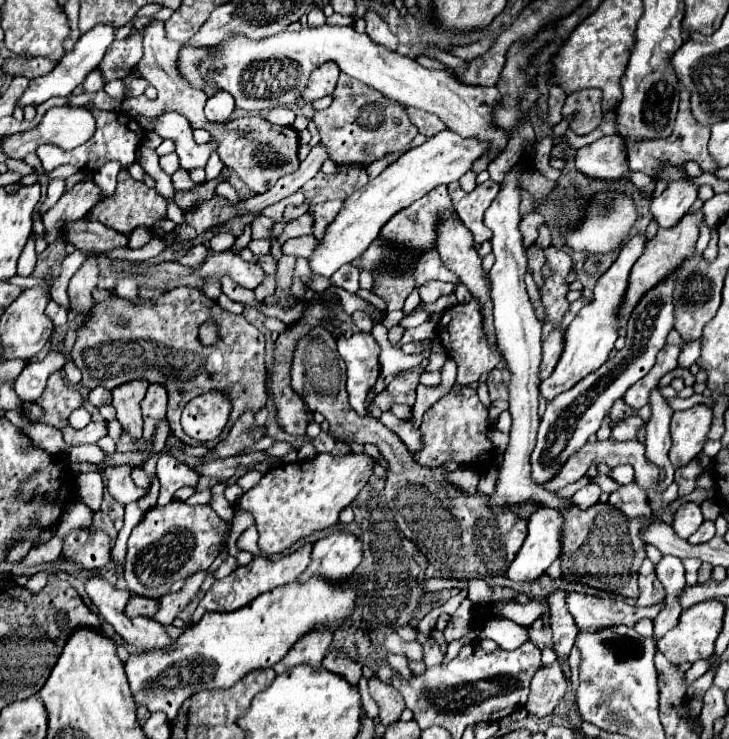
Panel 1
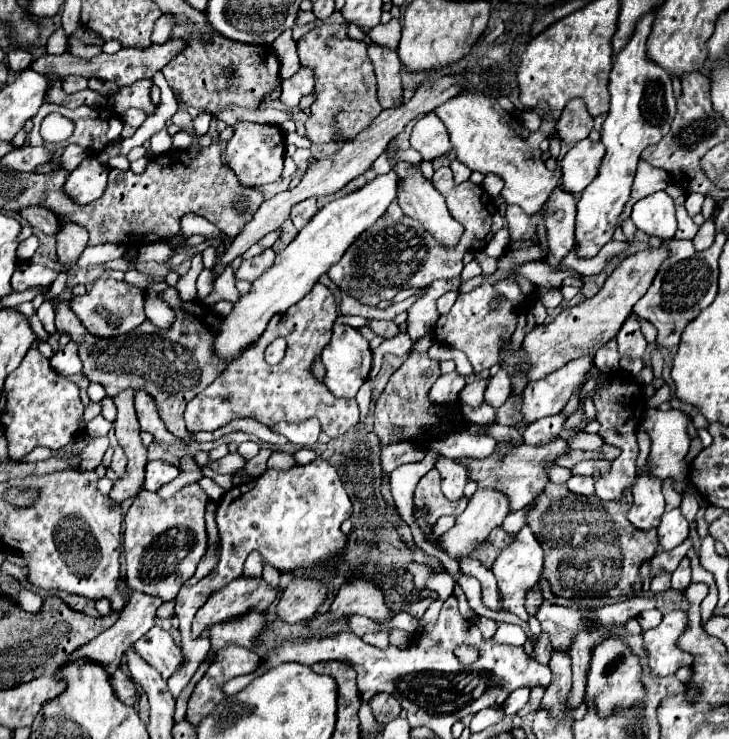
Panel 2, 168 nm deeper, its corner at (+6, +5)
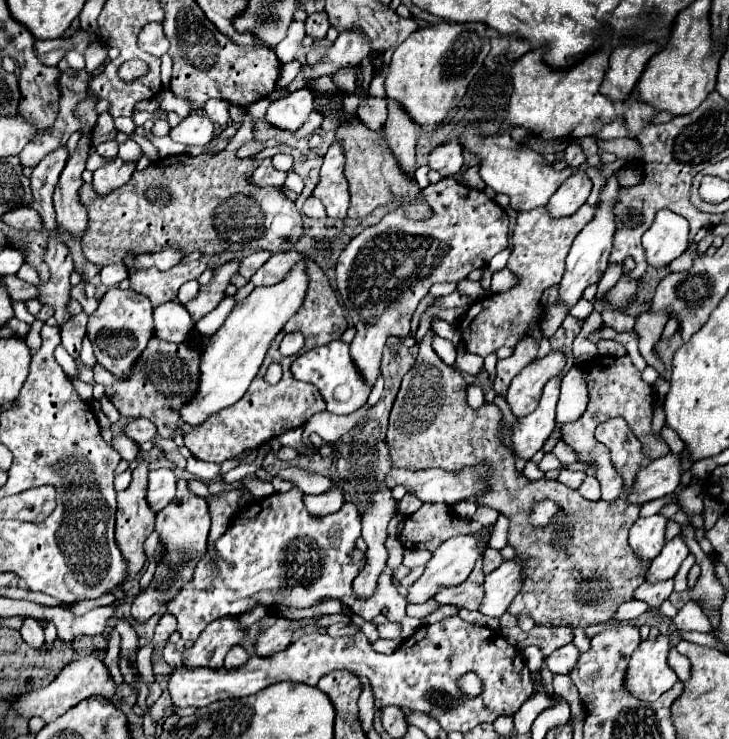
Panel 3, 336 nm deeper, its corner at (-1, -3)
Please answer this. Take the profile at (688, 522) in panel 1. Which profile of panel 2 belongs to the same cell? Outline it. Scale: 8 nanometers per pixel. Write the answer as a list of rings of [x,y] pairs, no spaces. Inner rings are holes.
[[[672,509],[666,511],[662,515],[660,527],[658,527],[658,537],[660,537],[660,545],[664,547],[664,551],[674,549],[676,545],[680,545],[680,541],[684,541],[684,537],[688,537],[688,521],[684,519],[684,515],[680,513],[680,509]]]

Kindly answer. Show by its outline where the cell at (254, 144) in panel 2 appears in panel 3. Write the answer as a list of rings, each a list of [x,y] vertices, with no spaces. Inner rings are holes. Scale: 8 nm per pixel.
[[[265,159],[265,161],[257,167],[257,171],[253,173],[251,181],[255,181],[255,185],[275,185],[275,187],[281,187],[283,181],[285,181],[285,177],[287,177],[285,171],[273,169],[271,159]]]

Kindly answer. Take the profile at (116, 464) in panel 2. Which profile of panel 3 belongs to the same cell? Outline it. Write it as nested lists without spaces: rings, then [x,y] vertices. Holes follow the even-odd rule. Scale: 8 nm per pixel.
[[[117,435],[117,437],[113,437],[111,447],[113,447],[117,453],[121,453],[121,457],[123,457],[125,461],[133,461],[133,459],[137,457],[137,453],[139,453],[135,441],[127,439],[125,435]]]

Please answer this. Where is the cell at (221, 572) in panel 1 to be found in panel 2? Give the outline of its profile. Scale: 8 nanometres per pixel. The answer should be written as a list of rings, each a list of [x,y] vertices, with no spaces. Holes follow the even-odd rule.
[[[316,457],[312,463],[306,465],[292,465],[286,471],[268,469],[264,475],[240,483],[224,493],[216,509],[216,523],[222,539],[222,557],[210,575],[200,579],[196,585],[182,587],[176,595],[176,617],[180,619],[180,647],[184,662],[167,681],[175,700],[210,650],[208,638],[194,640],[190,635],[192,617],[196,615],[198,607],[204,605],[210,593],[242,575],[244,561],[252,549],[260,551],[262,559],[274,565],[278,571],[298,571],[304,567],[312,567],[322,563],[330,555],[340,553],[346,541],[340,525],[350,515],[352,503],[346,495],[342,479],[338,479],[336,467],[322,457]]]

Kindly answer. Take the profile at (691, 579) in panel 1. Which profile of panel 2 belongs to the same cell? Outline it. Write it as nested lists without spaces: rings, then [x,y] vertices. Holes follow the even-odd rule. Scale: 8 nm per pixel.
[[[684,557],[684,559],[680,561],[680,565],[676,567],[676,571],[672,573],[672,589],[684,591],[684,589],[688,587],[688,583],[690,583],[690,573],[692,573],[692,569],[690,569],[690,559]]]

